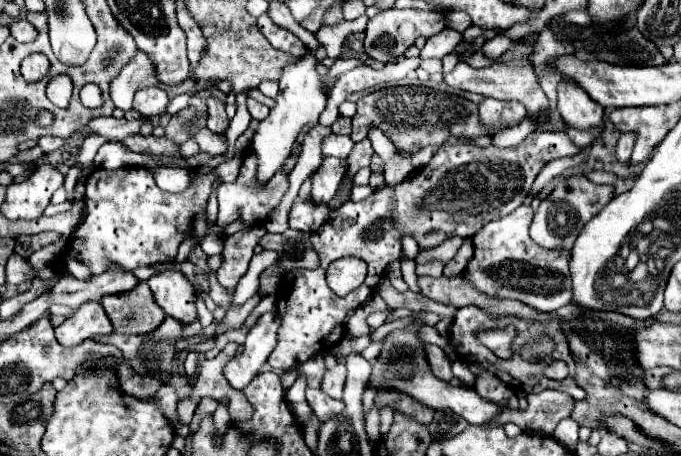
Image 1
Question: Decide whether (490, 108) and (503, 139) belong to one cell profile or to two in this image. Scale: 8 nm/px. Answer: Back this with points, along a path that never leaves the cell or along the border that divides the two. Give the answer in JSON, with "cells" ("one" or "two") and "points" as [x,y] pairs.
{"cells":"two","points":[[496,131],[500,131],[504,127],[516,127],[525,118],[528,117]]}

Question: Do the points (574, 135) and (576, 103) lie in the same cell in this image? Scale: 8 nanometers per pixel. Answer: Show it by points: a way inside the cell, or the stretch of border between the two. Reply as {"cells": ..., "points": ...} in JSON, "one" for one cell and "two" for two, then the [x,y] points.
{"cells":"two","points":[[567,128],[574,128],[578,131],[588,131],[590,129],[604,129]]}

